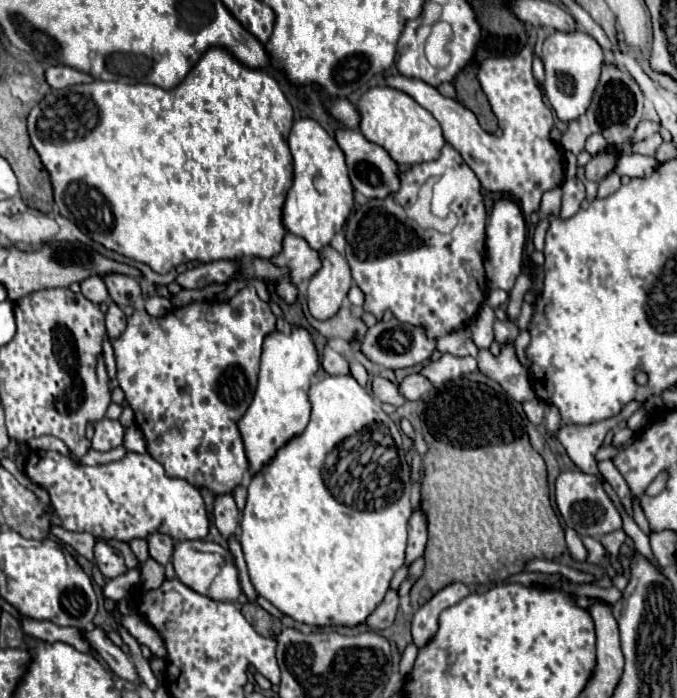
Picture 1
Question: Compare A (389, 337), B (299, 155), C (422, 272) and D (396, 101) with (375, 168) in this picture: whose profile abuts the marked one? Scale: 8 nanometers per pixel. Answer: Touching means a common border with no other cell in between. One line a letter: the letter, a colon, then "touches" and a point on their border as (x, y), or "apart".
A: apart
B: touches (344, 161)
C: touches (394, 191)
D: touches (380, 146)

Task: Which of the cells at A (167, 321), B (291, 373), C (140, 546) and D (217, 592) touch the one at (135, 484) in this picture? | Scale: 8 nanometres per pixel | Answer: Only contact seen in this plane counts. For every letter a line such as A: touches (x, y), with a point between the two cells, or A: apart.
A: touches (168, 475)
B: apart
C: touches (137, 538)
D: touches (192, 540)

